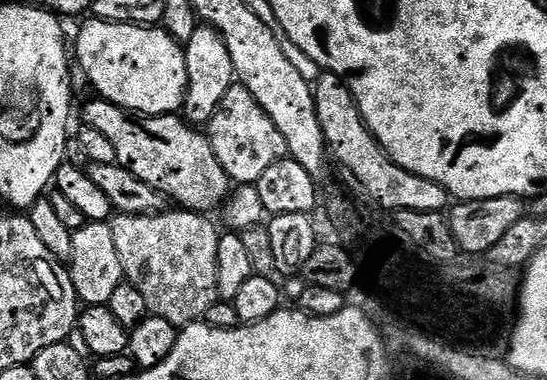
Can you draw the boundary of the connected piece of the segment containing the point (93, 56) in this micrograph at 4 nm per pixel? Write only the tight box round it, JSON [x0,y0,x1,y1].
[78,17,188,114]

